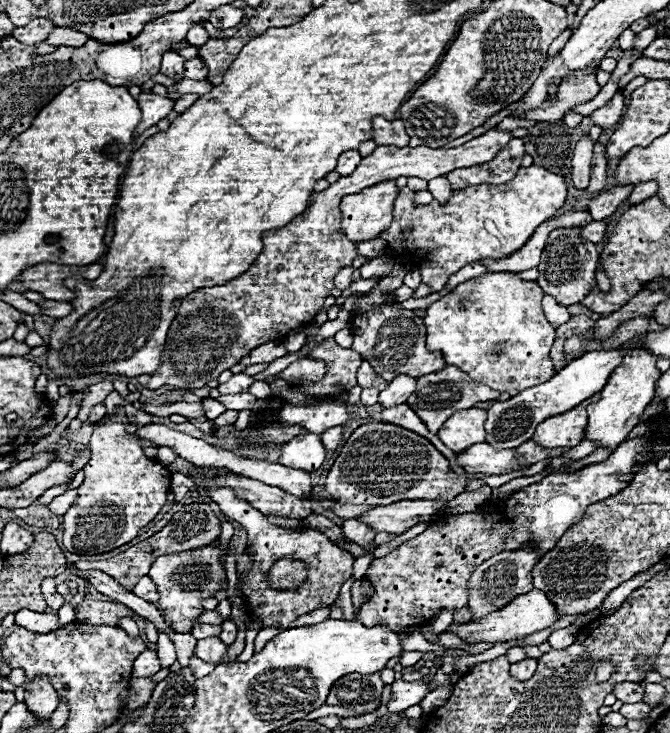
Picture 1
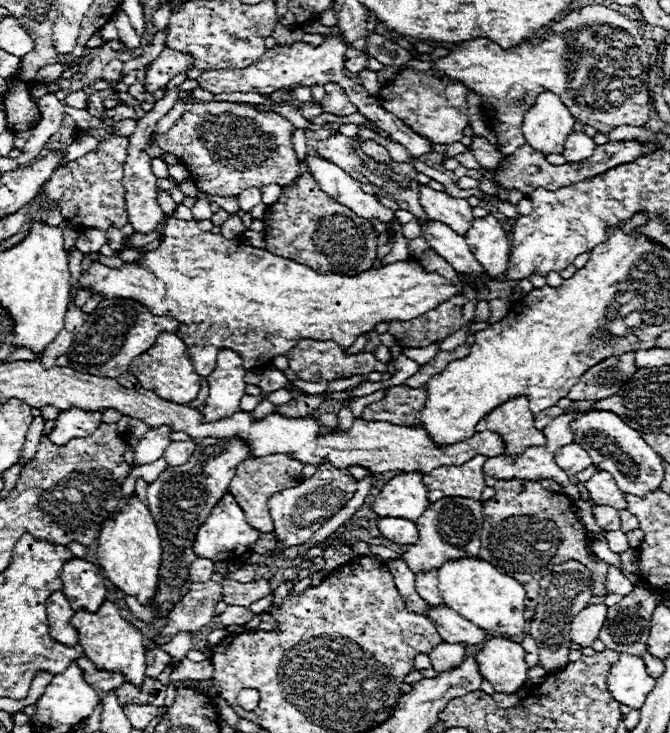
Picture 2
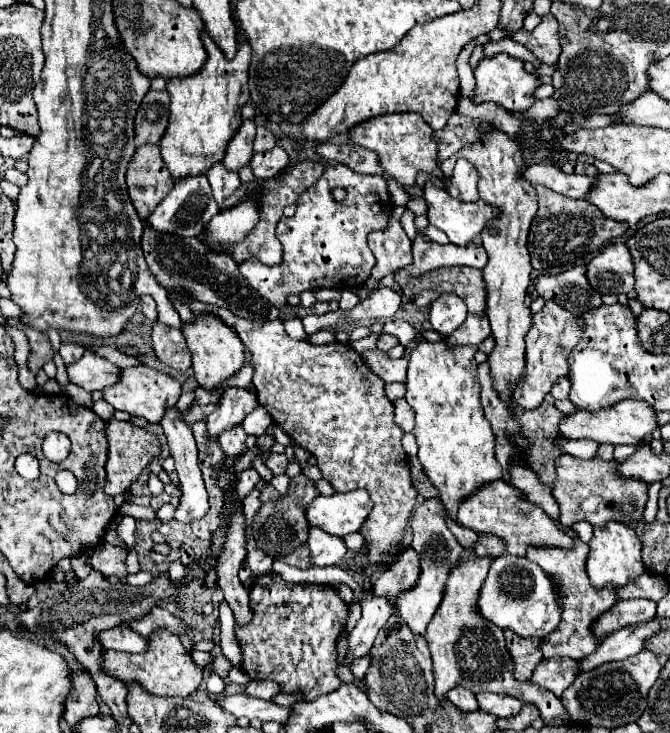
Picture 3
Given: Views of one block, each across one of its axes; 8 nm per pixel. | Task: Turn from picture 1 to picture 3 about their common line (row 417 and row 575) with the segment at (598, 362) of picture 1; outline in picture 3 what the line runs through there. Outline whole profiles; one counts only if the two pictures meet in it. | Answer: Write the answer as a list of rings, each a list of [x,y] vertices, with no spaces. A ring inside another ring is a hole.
[[[502,554],[502,556],[492,560],[488,578],[486,578],[486,582],[480,590],[478,610],[492,624],[496,624],[500,628],[510,628],[516,634],[520,634],[522,638],[534,638],[534,636],[546,638],[558,626],[560,614],[562,614],[560,602],[556,602],[556,586],[552,586],[552,578],[548,578],[548,574],[544,574],[544,570],[540,570],[528,558],[518,558],[518,556],[512,556],[512,554]]]

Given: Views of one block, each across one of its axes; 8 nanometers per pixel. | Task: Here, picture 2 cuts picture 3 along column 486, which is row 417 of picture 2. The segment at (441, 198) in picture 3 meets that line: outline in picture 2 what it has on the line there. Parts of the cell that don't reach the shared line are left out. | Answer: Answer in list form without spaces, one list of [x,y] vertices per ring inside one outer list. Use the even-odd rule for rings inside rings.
[[[218,350],[218,360],[214,372],[206,378],[210,396],[200,408],[204,414],[204,420],[216,422],[220,418],[228,418],[234,412],[240,410],[240,398],[246,394],[246,382],[244,382],[246,370],[242,364],[242,358],[234,350]]]

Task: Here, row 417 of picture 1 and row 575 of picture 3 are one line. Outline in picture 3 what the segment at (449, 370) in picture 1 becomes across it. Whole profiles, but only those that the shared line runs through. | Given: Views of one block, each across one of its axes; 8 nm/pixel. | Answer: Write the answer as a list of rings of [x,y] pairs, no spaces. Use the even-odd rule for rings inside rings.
[[[428,498],[420,506],[414,508],[414,516],[410,518],[410,528],[412,528],[412,548],[416,550],[420,558],[420,578],[412,590],[404,590],[400,598],[396,598],[396,608],[398,614],[406,620],[410,630],[414,634],[424,634],[430,618],[436,614],[442,598],[444,598],[444,586],[448,580],[448,574],[452,572],[452,566],[458,564],[462,556],[462,546],[456,540],[456,536],[448,530],[444,514],[440,512],[442,506],[438,498]]]

